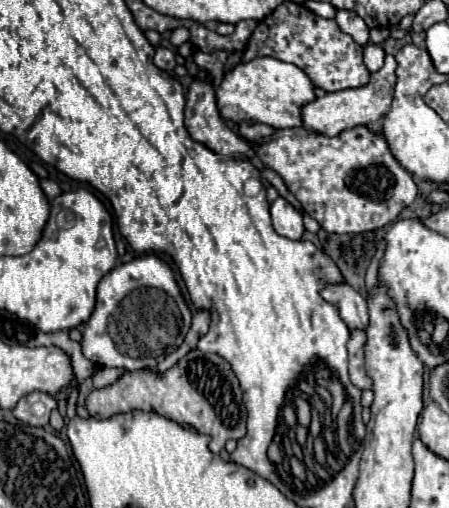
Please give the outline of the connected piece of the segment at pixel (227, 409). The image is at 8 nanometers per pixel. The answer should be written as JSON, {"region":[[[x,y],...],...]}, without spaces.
{"region":[[[192,349],[166,373],[130,371],[114,385],[94,389],[86,397],[86,409],[94,419],[106,419],[136,409],[170,417],[180,425],[186,423],[188,427],[194,427],[202,435],[210,435],[212,453],[220,453],[228,439],[242,439],[246,435],[248,419],[242,391],[230,363],[216,353],[202,353],[198,349]]]}

